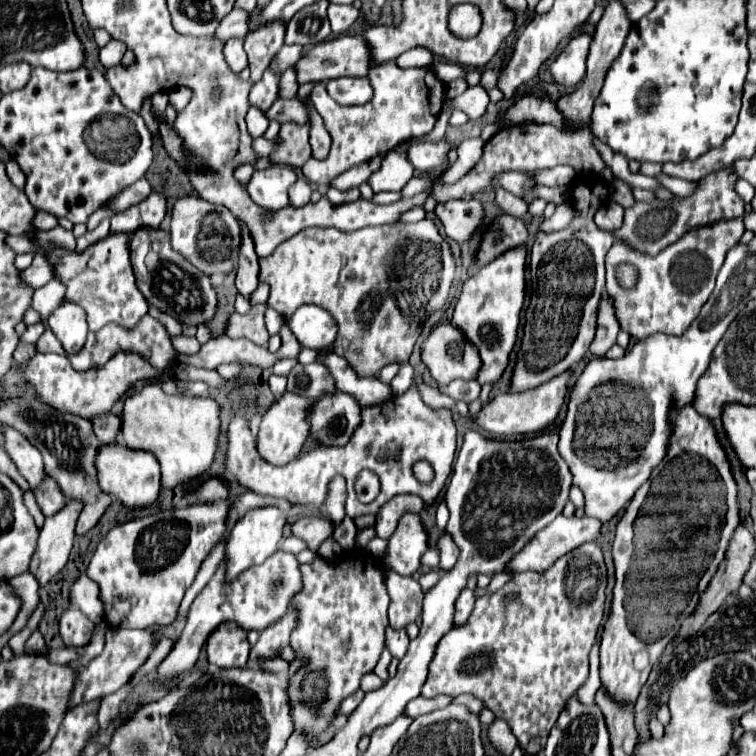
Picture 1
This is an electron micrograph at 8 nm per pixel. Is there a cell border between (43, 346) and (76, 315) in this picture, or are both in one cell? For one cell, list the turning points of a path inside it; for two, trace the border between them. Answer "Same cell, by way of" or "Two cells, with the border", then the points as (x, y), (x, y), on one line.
Two cells, with the border (55, 335), (55, 337), (57, 337), (57, 339), (61, 342), (61, 345), (65, 350), (65, 354)

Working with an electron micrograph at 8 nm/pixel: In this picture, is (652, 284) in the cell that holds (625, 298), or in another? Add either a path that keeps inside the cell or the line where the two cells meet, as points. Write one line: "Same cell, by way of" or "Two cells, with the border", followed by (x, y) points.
Same cell, by way of (639, 296)

